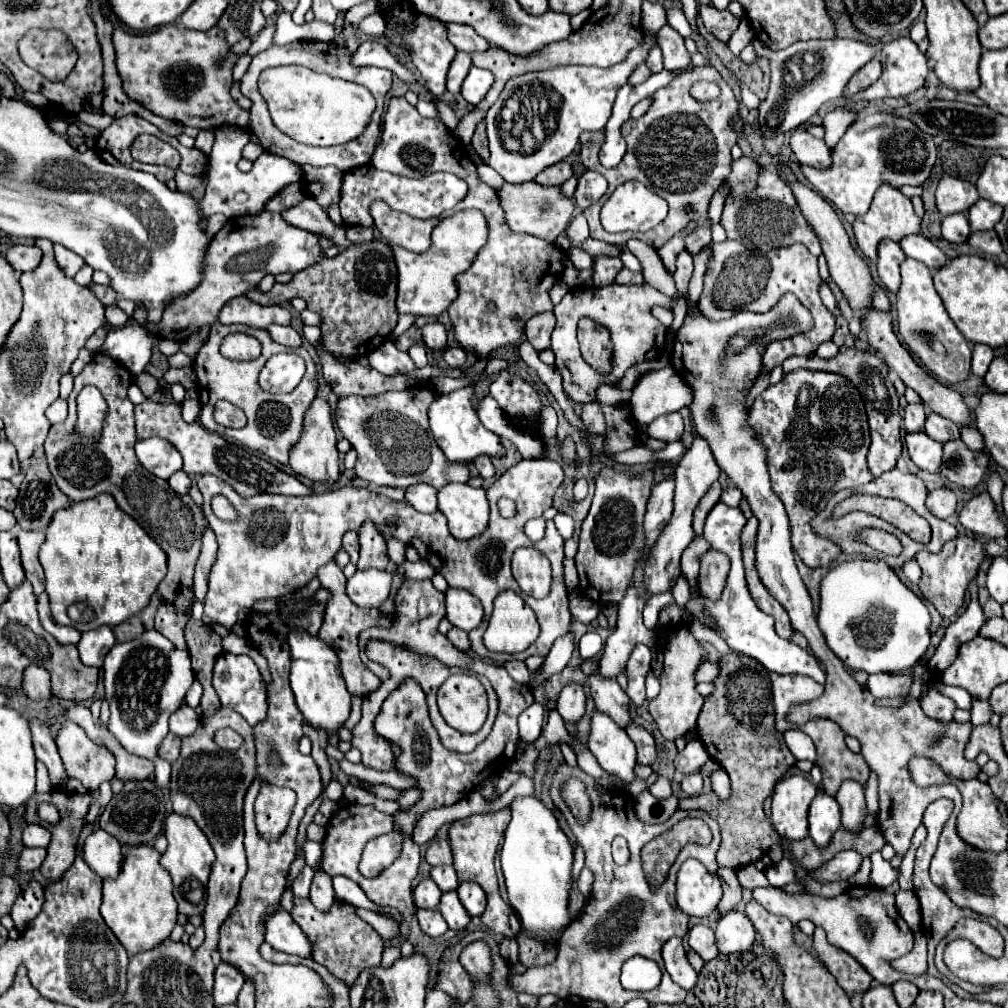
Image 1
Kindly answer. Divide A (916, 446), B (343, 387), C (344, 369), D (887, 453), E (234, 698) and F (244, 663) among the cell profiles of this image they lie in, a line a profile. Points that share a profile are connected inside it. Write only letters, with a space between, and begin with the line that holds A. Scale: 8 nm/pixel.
A
B C
D
E F

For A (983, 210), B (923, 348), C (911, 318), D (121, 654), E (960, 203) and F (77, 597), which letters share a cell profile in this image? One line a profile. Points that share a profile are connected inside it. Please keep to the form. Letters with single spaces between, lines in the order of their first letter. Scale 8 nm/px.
A
B C
D
E
F

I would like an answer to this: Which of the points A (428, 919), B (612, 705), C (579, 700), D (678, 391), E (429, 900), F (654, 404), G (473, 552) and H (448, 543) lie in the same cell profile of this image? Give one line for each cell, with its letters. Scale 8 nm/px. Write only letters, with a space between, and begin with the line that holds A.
A
B
C
D F
E
G H

